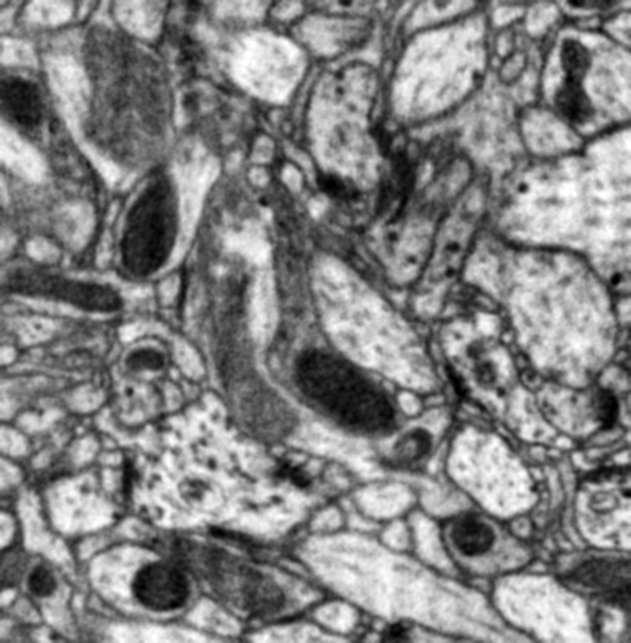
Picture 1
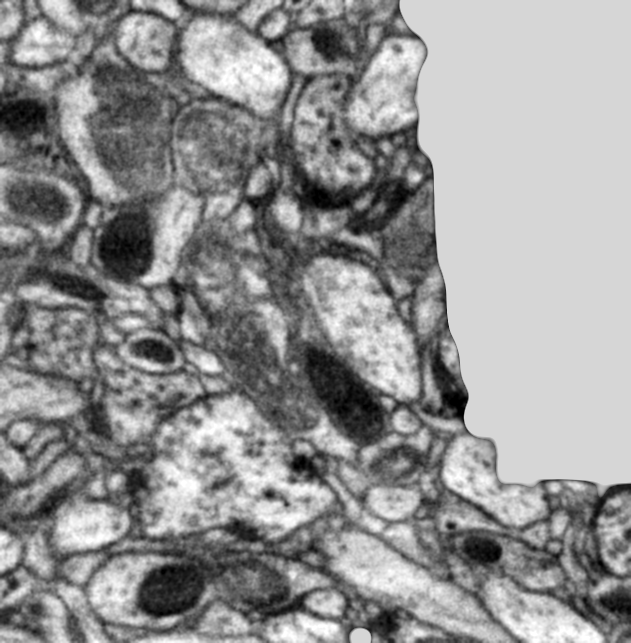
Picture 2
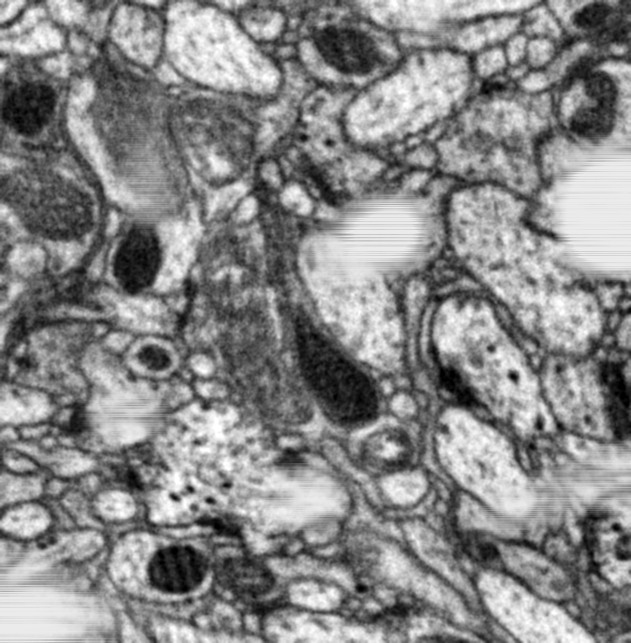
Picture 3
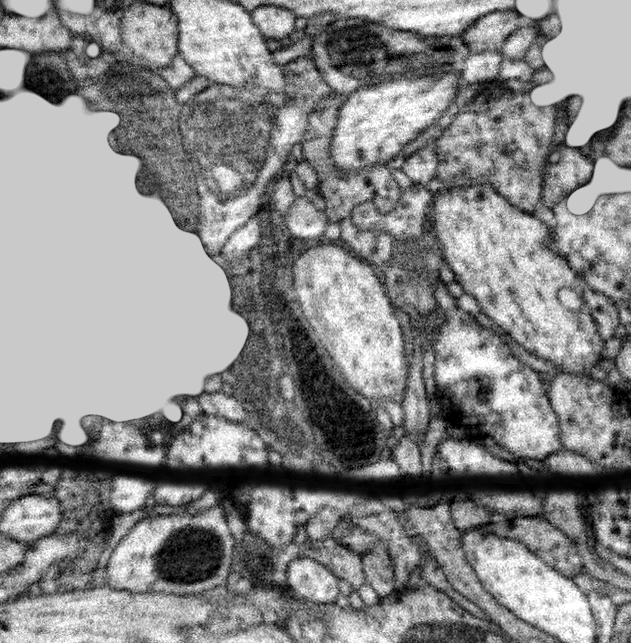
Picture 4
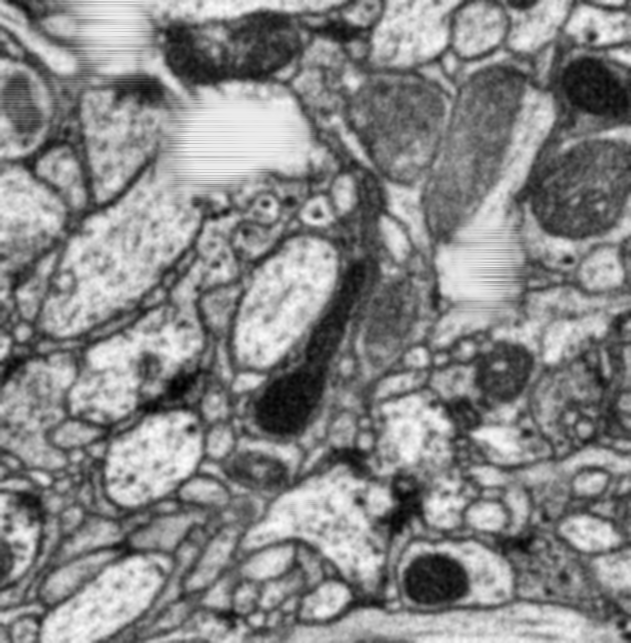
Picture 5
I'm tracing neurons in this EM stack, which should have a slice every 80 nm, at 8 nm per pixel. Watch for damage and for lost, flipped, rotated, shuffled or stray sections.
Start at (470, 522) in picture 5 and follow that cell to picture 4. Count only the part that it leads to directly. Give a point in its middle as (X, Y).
(125, 493)

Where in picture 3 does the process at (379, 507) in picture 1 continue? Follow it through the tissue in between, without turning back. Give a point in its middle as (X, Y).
(400, 490)

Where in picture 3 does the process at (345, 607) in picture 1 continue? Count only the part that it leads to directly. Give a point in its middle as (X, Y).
(309, 595)

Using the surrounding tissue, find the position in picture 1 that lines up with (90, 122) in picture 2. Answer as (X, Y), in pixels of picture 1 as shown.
(93, 107)

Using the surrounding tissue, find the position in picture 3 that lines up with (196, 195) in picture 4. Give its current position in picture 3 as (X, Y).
(192, 184)

